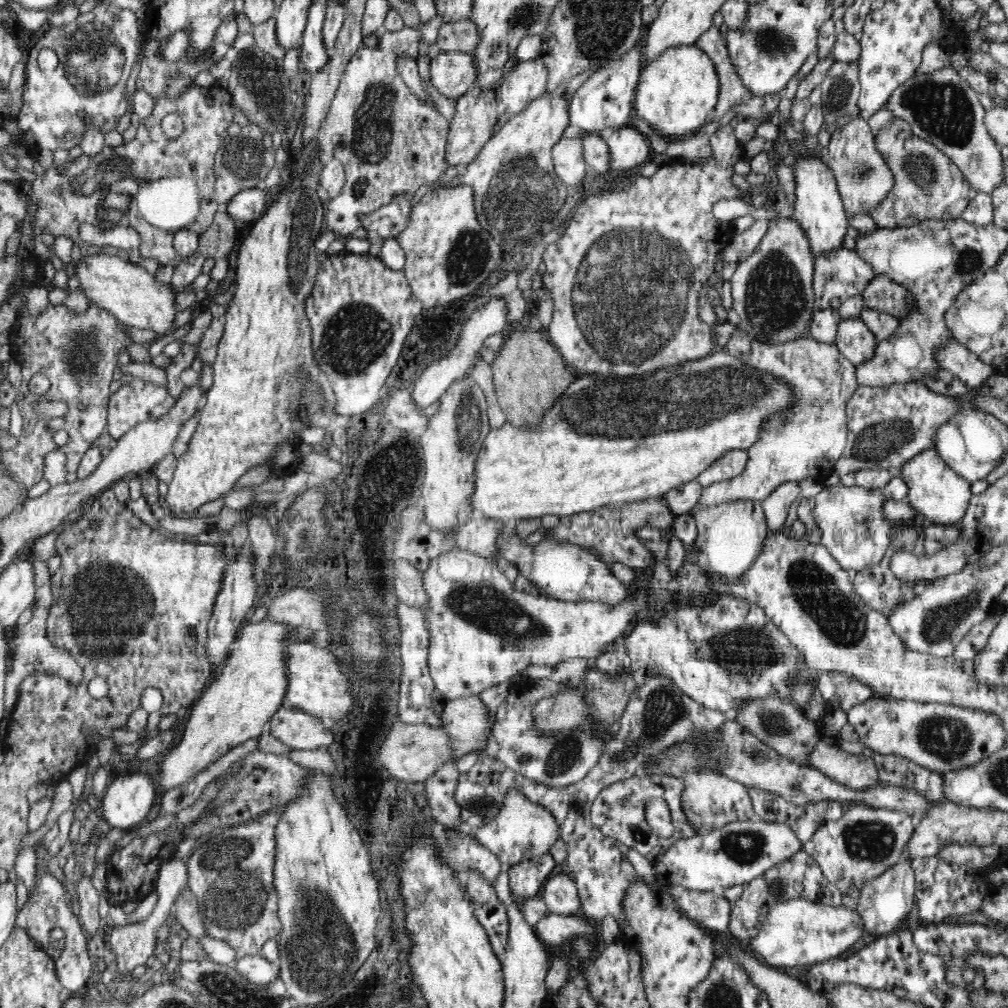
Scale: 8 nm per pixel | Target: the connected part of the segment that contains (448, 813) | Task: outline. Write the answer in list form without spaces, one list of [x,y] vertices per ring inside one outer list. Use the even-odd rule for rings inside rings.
[[[456,764],[443,765],[426,781],[426,795],[436,823],[449,830],[466,829],[461,822],[460,807],[454,801],[460,773]]]

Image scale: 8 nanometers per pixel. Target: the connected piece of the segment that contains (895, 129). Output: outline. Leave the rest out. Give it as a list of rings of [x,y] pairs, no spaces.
[[[894,118],[886,122],[880,130],[874,131],[875,147],[880,152],[894,175],[894,186],[882,202],[870,208],[870,216],[879,227],[906,228],[926,220],[950,220],[961,217],[972,196],[972,188],[962,171],[937,146],[912,133],[910,125],[902,119]]]

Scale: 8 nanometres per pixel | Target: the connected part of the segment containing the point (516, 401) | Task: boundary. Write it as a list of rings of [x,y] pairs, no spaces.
[[[520,326],[508,336],[508,342],[491,364],[499,405],[505,412],[507,422],[514,424],[514,427],[536,427],[542,414],[554,406],[554,402],[577,377],[564,363],[558,349],[546,338],[547,332],[530,332],[526,326]]]

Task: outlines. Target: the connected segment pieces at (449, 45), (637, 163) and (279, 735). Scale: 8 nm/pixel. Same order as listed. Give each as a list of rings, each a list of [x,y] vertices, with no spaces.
[[[470,19],[444,23],[439,28],[436,43],[442,52],[471,53],[478,46],[478,27]]]
[[[632,125],[614,130],[607,143],[608,151],[610,151],[610,169],[612,170],[627,170],[633,166],[639,169],[644,160],[648,158],[648,154],[650,154],[649,139]]]
[[[285,705],[280,706],[278,712],[272,715],[268,725],[272,736],[291,749],[316,750],[316,748],[322,748],[322,746],[328,749],[333,747],[335,742],[334,734],[324,726],[319,717],[312,716],[300,709],[289,708]]]

